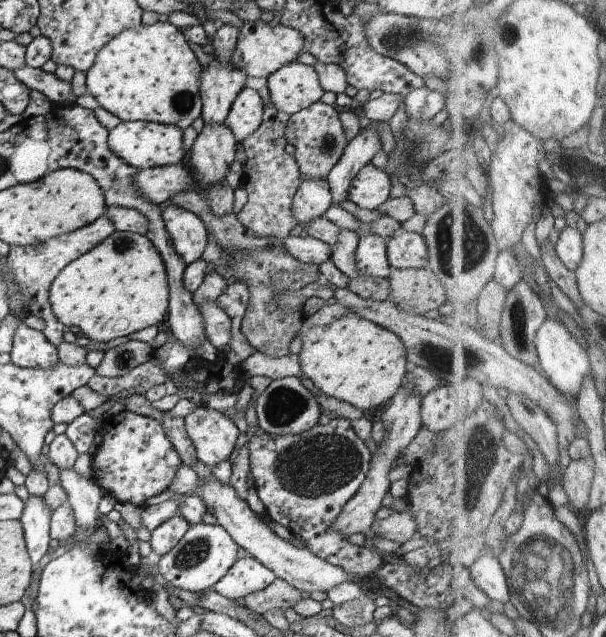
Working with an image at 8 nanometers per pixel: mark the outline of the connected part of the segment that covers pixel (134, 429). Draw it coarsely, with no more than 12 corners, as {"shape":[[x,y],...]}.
{"shape":[[105,416],[97,485],[145,505],[182,461],[161,421]]}

